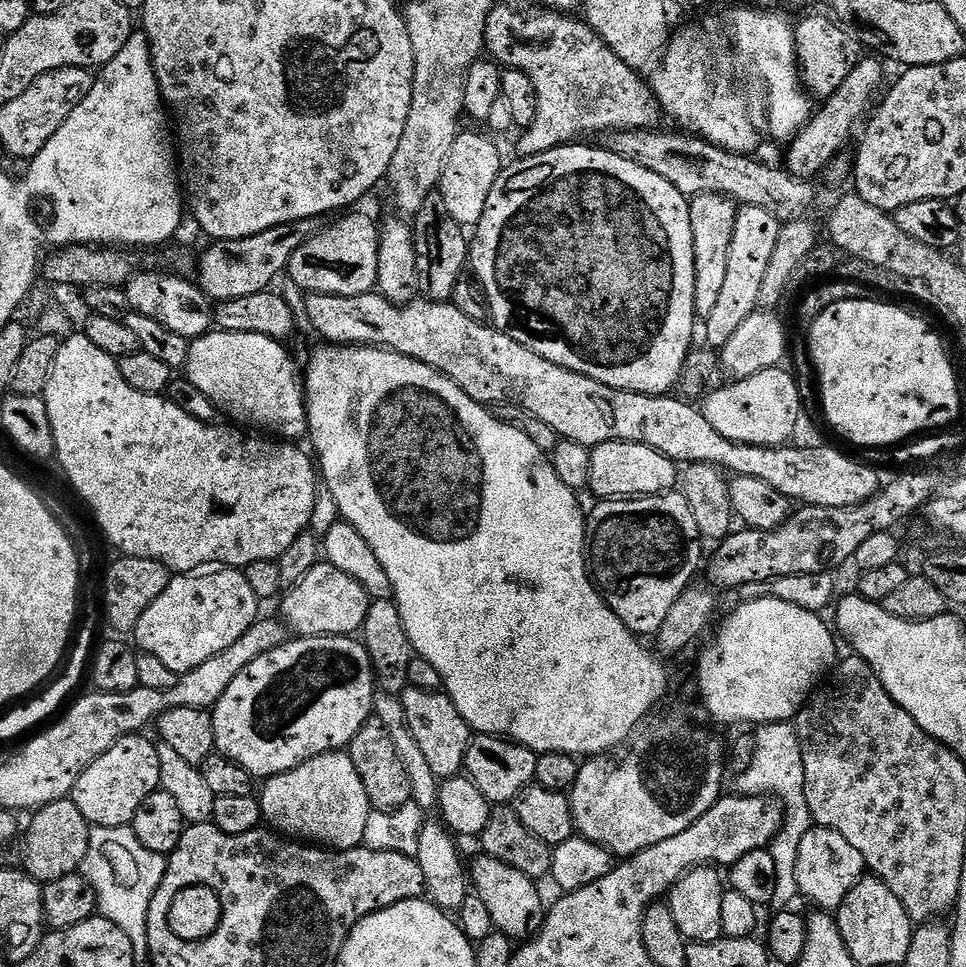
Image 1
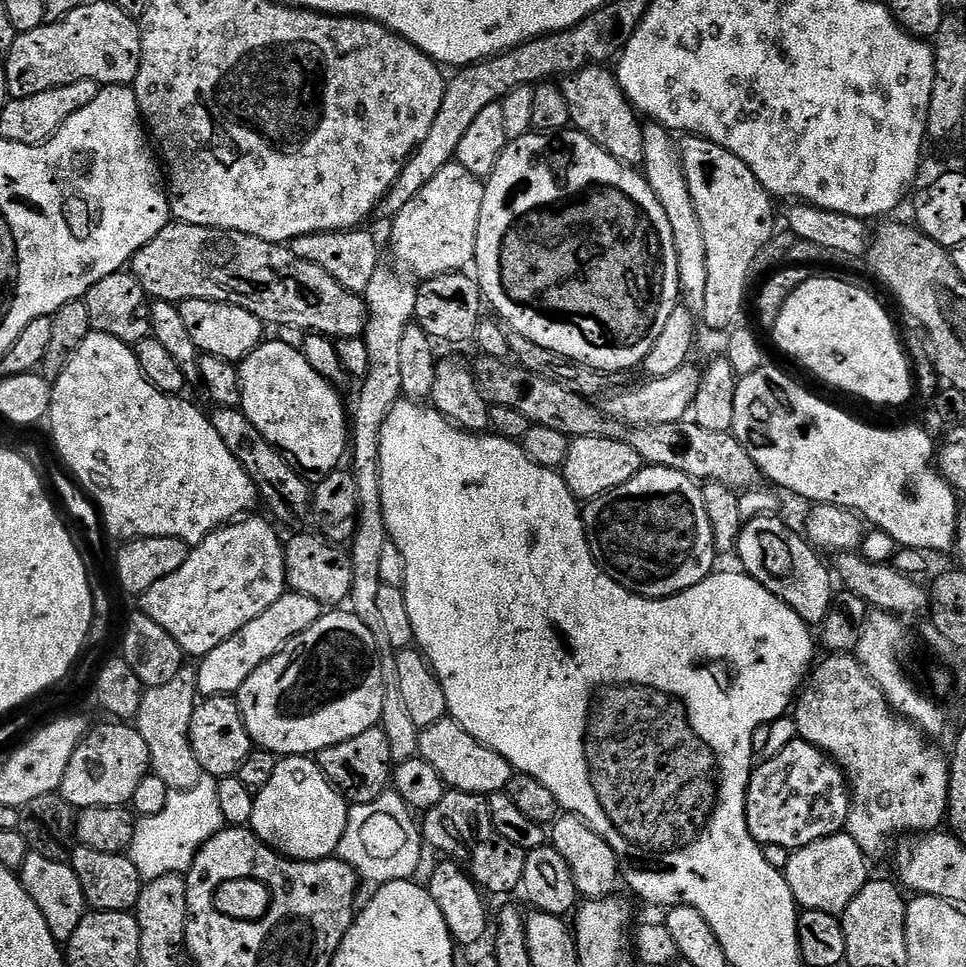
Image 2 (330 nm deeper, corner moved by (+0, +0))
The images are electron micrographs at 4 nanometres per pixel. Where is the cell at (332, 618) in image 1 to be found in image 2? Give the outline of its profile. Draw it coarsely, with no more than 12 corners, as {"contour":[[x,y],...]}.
{"contour":[[291,590],[196,668],[204,698],[239,693],[325,605]]}

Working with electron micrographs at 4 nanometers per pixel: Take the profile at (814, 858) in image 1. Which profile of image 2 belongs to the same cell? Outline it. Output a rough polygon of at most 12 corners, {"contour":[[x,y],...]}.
{"contour":[[837,834],[795,849],[782,871],[801,909],[840,916],[869,857]]}

